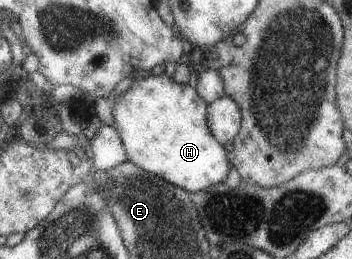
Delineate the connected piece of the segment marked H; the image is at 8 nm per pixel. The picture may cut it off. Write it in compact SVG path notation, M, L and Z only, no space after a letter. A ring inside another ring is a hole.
M164 73L156 77L145 74L135 78L133 85L119 96L113 110L113 126L121 135L128 161L191 193L206 191L225 182L229 171L233 169L230 153L225 151L223 143L211 132L208 117L210 104L197 91L196 87L179 84Z

